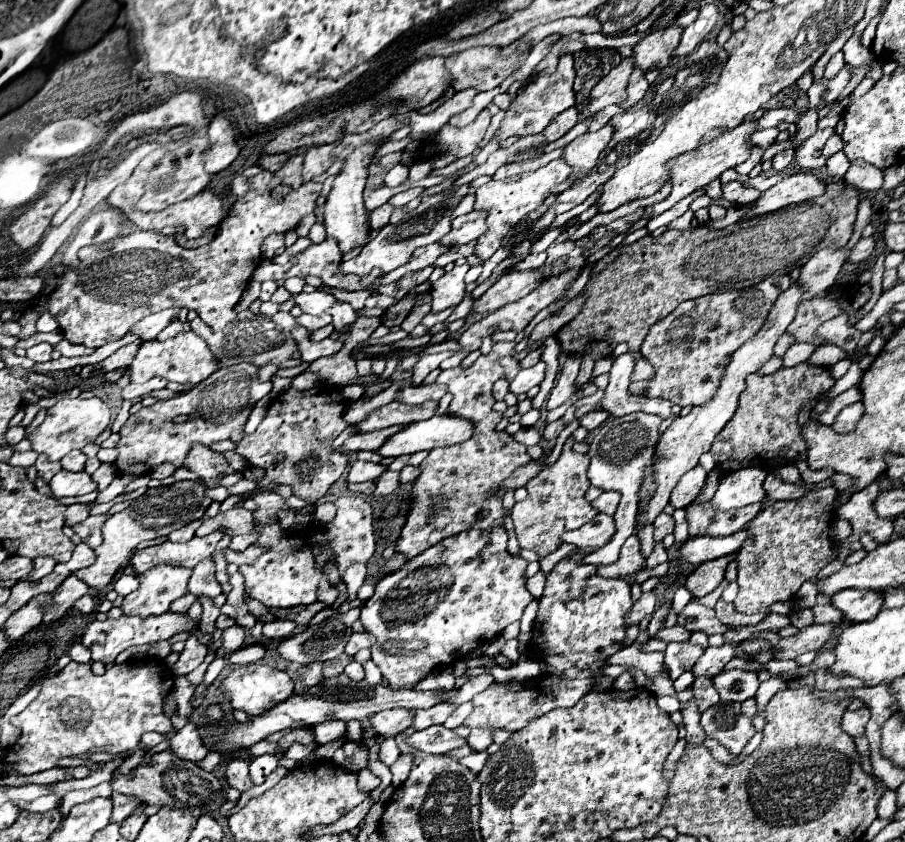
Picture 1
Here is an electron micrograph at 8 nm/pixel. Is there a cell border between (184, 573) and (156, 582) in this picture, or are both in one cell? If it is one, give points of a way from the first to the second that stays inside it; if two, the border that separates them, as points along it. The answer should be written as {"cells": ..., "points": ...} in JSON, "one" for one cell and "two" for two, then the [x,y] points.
{"cells":"one","points":[[157,583]]}

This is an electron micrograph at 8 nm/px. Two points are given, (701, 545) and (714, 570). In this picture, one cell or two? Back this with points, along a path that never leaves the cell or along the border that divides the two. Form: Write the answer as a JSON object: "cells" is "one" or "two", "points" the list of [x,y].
{"cells":"two","points":[[695,567],[700,566],[700,564],[703,564],[704,562],[709,562],[710,560],[716,560],[716,558],[726,557],[737,553]]}

